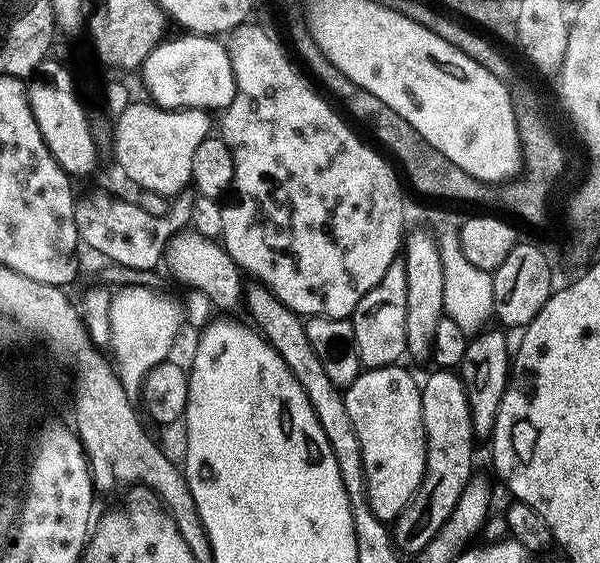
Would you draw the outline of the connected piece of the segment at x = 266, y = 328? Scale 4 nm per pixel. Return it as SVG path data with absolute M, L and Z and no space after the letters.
M250 283L243 292L243 308L249 311L249 316L254 320L256 331L265 337L265 341L271 345L287 362L287 370L295 374L295 382L303 386L303 394L307 394L307 402L311 402L311 410L315 410L315 418L319 418L319 426L323 426L323 434L327 434L327 442L331 442L331 454L335 454L335 462L339 462L339 478L343 478L344 490L348 492L348 502L352 507L352 516L357 515L357 504L365 508L365 512L373 512L369 499L366 497L365 467L363 466L363 450L359 446L359 434L355 434L355 426L351 426L351 414L347 414L347 406L342 389L331 382L327 370L319 363L319 357L315 355L315 349L311 342L307 342L307 330L305 320L298 316L265 284Z

